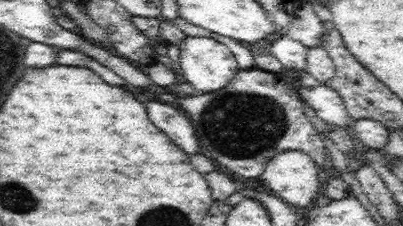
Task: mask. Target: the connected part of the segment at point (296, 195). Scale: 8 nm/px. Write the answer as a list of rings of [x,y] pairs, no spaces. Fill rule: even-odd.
[[[286,150],[268,160],[262,179],[289,205],[305,208],[322,194],[318,170],[316,162],[306,152]]]

